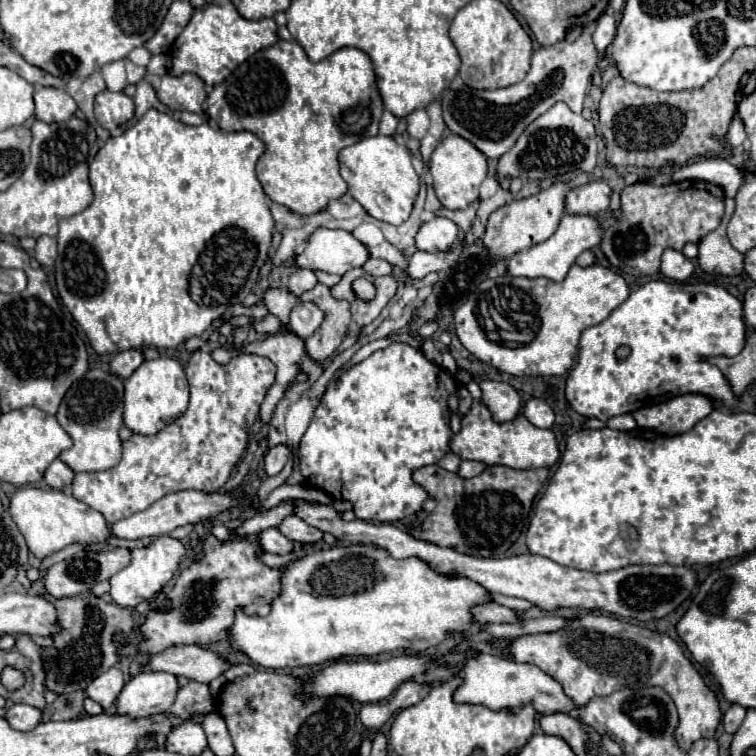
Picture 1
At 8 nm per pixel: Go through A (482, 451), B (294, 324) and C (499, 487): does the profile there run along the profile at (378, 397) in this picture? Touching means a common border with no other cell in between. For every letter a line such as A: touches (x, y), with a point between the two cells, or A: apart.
A: touches (448, 442)
B: apart
C: touches (416, 482)

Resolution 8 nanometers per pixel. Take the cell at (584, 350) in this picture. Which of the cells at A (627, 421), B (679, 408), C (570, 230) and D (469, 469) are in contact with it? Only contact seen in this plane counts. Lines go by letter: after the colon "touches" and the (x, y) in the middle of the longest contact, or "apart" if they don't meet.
A: touches (619, 414)
B: touches (677, 395)
C: apart
D: apart

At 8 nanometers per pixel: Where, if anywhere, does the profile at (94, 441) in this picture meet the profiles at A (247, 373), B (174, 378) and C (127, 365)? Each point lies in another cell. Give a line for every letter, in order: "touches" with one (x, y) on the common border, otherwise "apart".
A: touches (109, 468)
B: touches (123, 402)
C: touches (116, 375)

